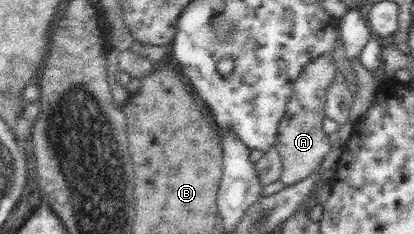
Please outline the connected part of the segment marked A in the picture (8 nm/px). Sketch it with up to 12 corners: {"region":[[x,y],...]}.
{"region":[[332,54],[294,83],[275,144],[292,186],[330,153],[323,130]]}

